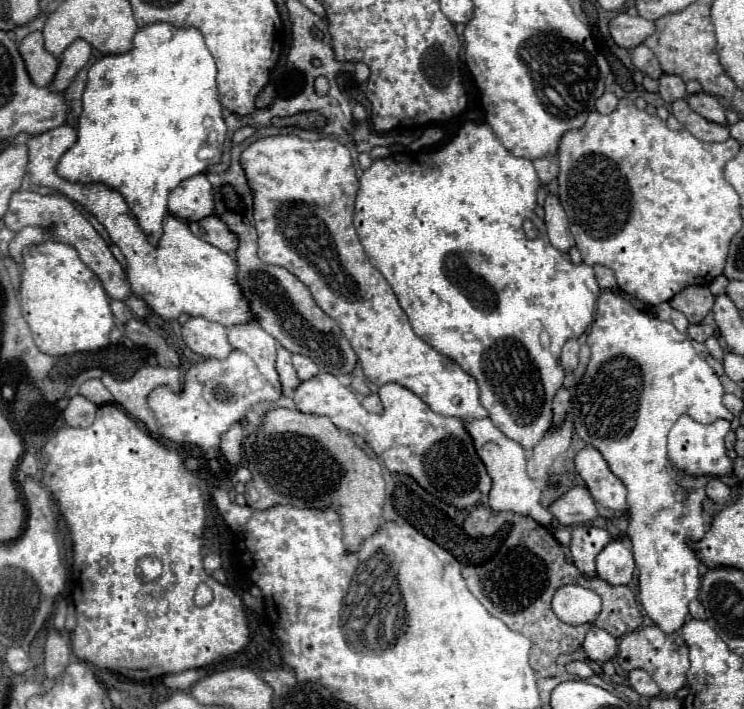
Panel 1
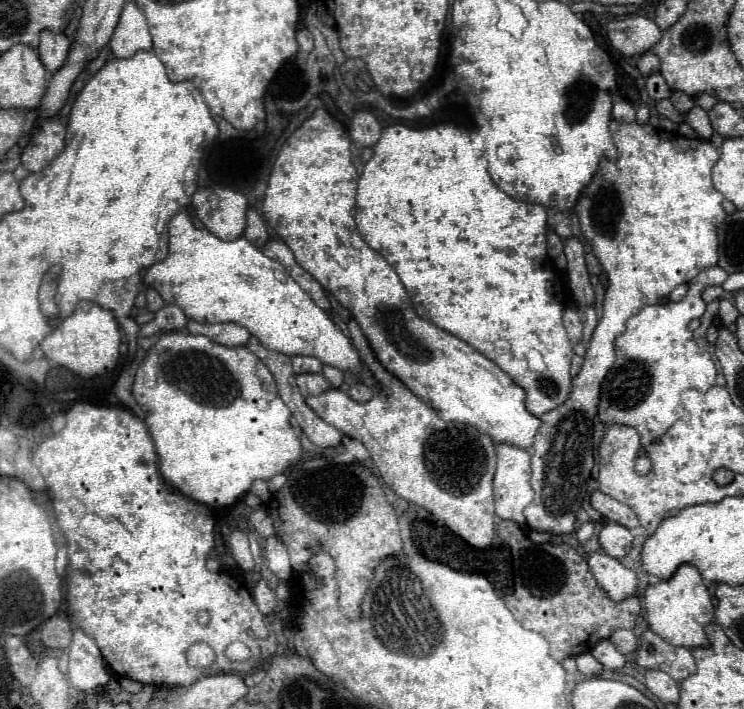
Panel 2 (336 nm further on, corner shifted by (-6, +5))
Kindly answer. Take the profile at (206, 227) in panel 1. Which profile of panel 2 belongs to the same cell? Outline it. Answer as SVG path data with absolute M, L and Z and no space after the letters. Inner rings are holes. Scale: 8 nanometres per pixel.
M250 208L248 214L246 214L246 230L244 230L242 236L248 238L256 248L262 248L266 244L266 240L268 240L264 220L258 216L258 212L254 208Z

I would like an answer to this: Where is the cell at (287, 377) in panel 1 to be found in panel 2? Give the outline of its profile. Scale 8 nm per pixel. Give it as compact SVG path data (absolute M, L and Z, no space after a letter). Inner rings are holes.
M298 374L296 384L298 384L302 396L322 394L322 392L326 392L330 388L328 380L322 374Z

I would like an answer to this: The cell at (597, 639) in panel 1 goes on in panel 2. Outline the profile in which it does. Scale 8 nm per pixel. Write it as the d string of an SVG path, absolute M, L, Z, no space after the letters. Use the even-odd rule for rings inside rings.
M616 630L610 638L608 638L622 654L630 654L636 648L636 636L632 630Z

